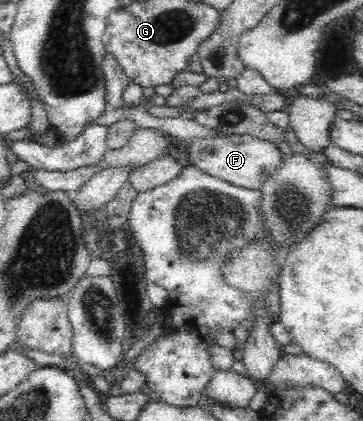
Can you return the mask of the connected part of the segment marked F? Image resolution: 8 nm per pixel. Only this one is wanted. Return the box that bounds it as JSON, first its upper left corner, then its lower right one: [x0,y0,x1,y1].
[188,134,280,189]

